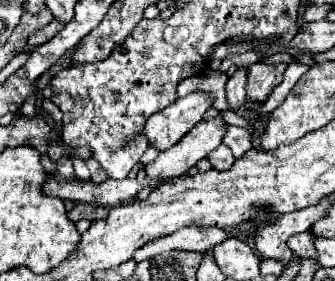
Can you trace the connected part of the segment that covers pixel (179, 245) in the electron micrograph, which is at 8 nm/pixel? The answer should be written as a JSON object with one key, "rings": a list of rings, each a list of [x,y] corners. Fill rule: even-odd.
{"rings":[[[205,227],[205,229],[179,229],[177,233],[169,237],[161,237],[157,241],[151,241],[149,245],[143,245],[133,259],[145,261],[147,257],[167,253],[173,249],[189,249],[189,251],[211,251],[215,245],[225,241],[231,233],[217,227]]]}

